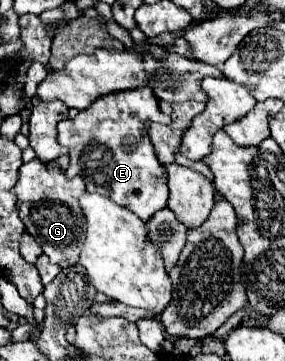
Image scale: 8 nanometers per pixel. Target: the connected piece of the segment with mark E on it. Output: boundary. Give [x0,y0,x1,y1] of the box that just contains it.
[58,87,170,221]

